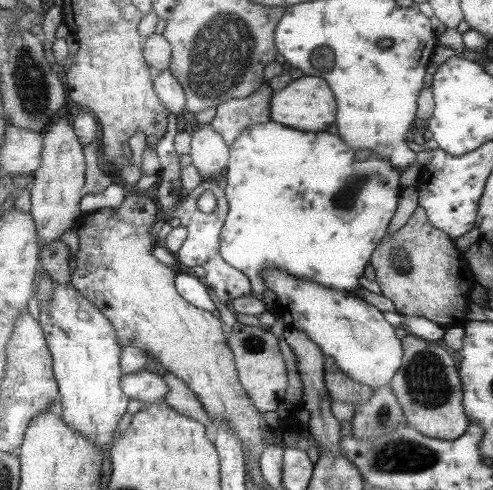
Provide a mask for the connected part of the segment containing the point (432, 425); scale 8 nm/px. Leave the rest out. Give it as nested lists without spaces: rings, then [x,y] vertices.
[[[407,335],[403,340],[403,365],[389,387],[404,410],[405,420],[412,429],[437,440],[452,442],[463,437],[471,419],[464,410],[464,390],[458,378],[454,358],[430,341]]]

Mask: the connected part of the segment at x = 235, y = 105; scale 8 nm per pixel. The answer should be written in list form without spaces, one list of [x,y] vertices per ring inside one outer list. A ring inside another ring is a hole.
[[[264,82],[264,86],[252,95],[232,99],[217,107],[216,116],[208,125],[212,125],[230,146],[244,129],[270,120],[272,94],[274,90]]]

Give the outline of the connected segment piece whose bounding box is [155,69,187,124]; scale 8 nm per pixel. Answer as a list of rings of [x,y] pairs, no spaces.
[[[169,69],[160,71],[155,80],[156,94],[159,94],[161,102],[165,104],[170,117],[182,123],[182,115],[186,112],[187,94],[183,86],[176,81]]]

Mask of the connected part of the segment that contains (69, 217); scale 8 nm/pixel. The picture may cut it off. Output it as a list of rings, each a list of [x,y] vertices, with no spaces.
[[[70,117],[58,119],[44,134],[44,154],[39,169],[34,174],[32,186],[33,210],[42,248],[52,241],[60,241],[68,229],[76,229],[83,217],[83,200],[87,196],[85,144],[80,141],[74,121]]]

